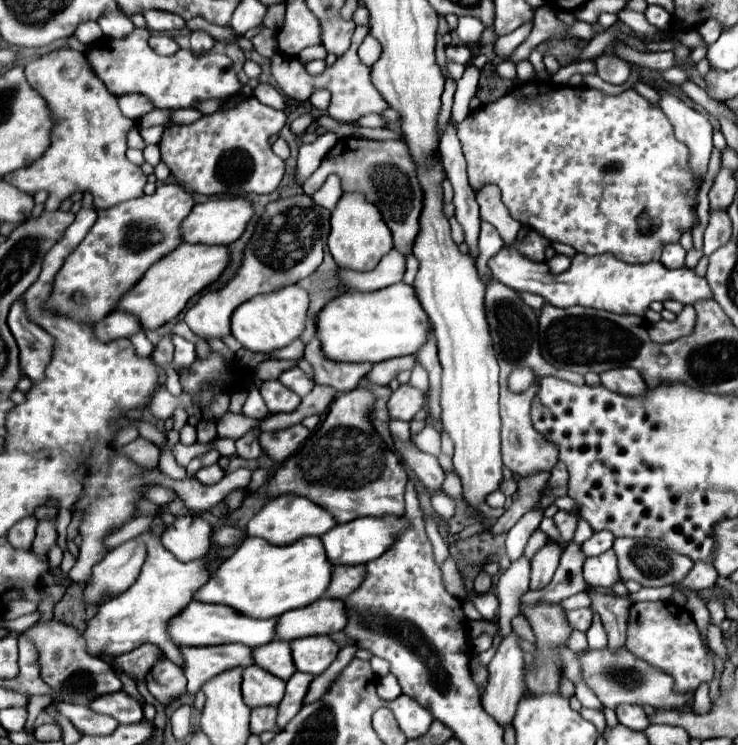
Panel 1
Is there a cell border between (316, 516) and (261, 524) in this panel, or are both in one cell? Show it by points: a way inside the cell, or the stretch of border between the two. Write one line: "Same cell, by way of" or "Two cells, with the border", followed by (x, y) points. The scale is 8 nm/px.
Same cell, by way of (287, 516)

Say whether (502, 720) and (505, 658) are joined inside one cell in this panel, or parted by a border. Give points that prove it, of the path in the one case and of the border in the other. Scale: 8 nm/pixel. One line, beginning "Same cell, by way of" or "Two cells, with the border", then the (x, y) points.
Same cell, by way of (504, 697)

